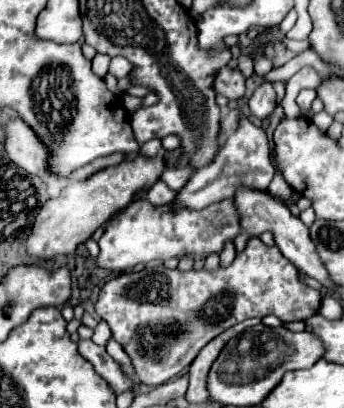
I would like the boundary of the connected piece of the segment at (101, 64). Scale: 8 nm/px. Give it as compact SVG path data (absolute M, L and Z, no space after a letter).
M96 53L96 57L92 59L92 71L94 71L98 77L102 77L102 79L104 79L104 75L108 73L108 61L110 61L110 57L106 57L106 55L102 55L102 53Z

